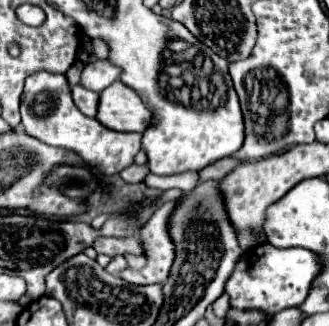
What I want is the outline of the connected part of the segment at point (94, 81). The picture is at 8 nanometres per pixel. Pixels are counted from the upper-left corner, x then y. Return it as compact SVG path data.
M90 60L82 72L82 84L88 90L102 92L114 80L118 80L120 68L110 64L108 60Z

